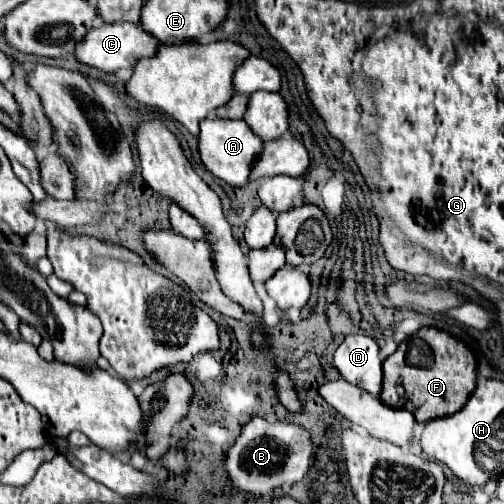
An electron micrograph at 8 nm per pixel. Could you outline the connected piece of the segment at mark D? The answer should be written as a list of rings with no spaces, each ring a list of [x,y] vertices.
[[[346,335],[334,353],[334,365],[342,379],[366,389],[372,395],[382,391],[380,347],[368,335]]]

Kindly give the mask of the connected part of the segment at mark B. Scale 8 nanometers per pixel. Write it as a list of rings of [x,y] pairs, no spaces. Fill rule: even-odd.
[[[254,415],[240,431],[236,441],[228,447],[222,467],[226,471],[230,489],[246,491],[256,497],[268,497],[274,489],[294,485],[302,481],[312,465],[312,441],[310,433],[290,421],[268,421]]]

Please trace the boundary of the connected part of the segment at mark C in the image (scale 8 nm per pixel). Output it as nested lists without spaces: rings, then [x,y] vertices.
[[[116,21],[116,23],[100,23],[94,25],[88,35],[84,37],[84,41],[80,41],[76,45],[76,57],[78,61],[92,65],[100,71],[106,73],[116,73],[118,69],[126,69],[126,67],[134,67],[138,59],[142,57],[152,57],[158,51],[158,39],[150,37],[150,33],[146,33],[146,29],[142,29],[142,23],[130,23],[130,21]]]

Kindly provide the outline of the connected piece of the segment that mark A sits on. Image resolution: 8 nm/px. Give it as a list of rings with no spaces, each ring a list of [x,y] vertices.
[[[204,119],[200,123],[200,143],[198,143],[200,159],[206,169],[218,179],[226,181],[232,187],[246,185],[250,179],[250,169],[254,169],[254,161],[258,161],[258,153],[262,153],[262,139],[246,125],[244,119]]]

